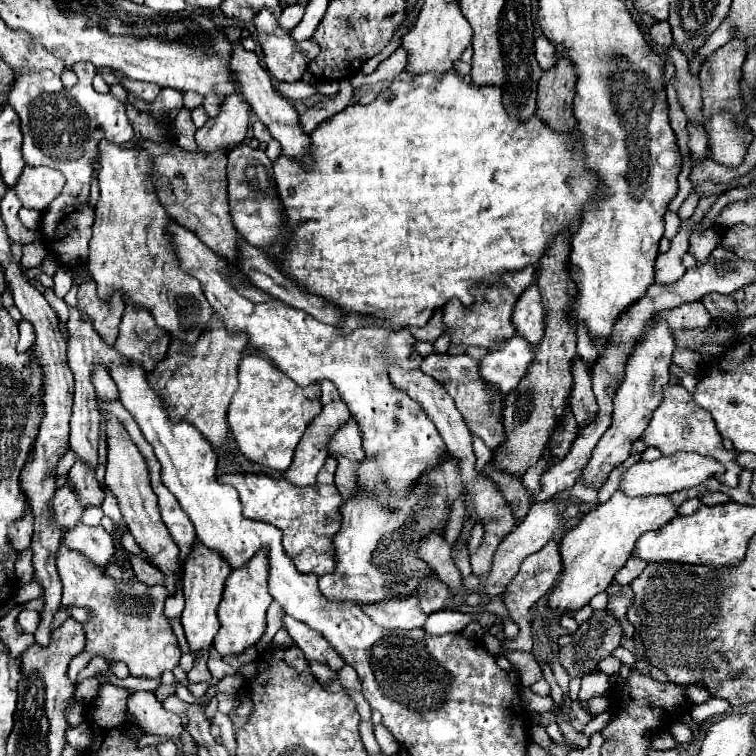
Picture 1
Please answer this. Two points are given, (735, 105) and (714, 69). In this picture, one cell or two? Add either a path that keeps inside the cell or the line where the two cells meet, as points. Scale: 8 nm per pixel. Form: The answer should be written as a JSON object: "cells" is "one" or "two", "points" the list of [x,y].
{"cells":"one","points":[[722,102]]}

